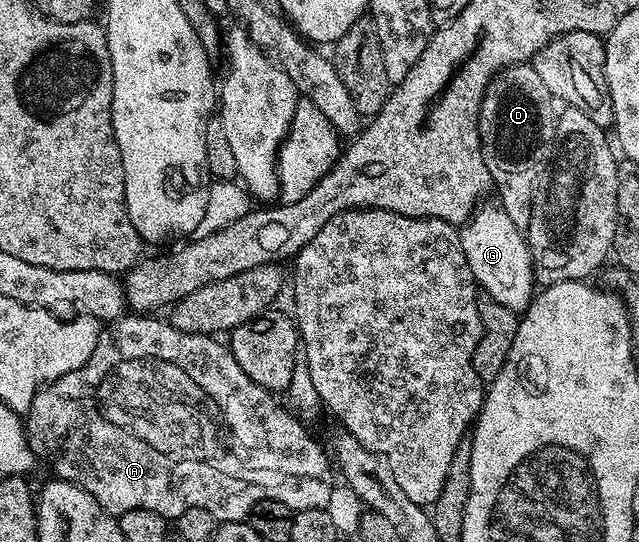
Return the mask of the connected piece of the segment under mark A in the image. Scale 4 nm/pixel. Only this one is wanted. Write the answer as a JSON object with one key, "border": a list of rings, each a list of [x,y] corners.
{"border":[[[126,313],[121,319],[107,322],[98,332],[92,357],[88,357],[80,369],[72,369],[72,373],[64,373],[64,377],[54,379],[38,390],[29,411],[24,415],[26,444],[32,449],[35,460],[50,459],[50,467],[57,478],[66,479],[92,493],[99,505],[115,517],[132,509],[152,509],[152,513],[160,513],[166,520],[176,521],[184,509],[195,507],[208,509],[208,513],[212,513],[218,523],[236,523],[249,516],[252,505],[265,499],[284,501],[291,513],[304,509],[325,509],[336,484],[336,475],[324,447],[322,452],[321,445],[302,428],[301,421],[293,419],[284,408],[278,407],[274,400],[277,398],[256,385],[256,381],[252,381],[252,377],[248,377],[248,373],[236,365],[236,357],[232,357],[225,342],[217,343],[219,340],[209,335],[181,331],[165,318],[150,318],[154,317],[146,313]]]}

